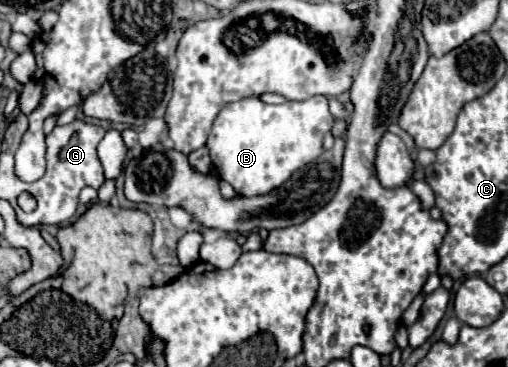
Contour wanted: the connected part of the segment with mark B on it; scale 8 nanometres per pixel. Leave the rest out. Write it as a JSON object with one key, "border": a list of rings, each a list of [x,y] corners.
{"border":[[[325,95],[281,105],[269,105],[257,97],[239,99],[221,109],[207,139],[213,169],[233,185],[237,195],[255,197],[269,193],[323,153],[323,137],[331,131],[333,121]]]}

